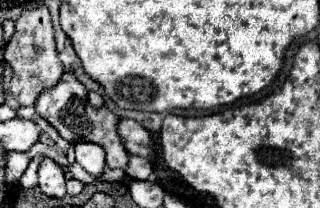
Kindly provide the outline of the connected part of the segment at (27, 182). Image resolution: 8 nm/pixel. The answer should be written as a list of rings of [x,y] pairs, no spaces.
[[[44,156],[32,158],[30,166],[26,168],[26,172],[24,172],[22,178],[20,178],[20,186],[22,186],[22,188],[34,188],[34,186],[36,186],[36,168],[38,168],[38,164],[40,164],[42,158],[44,158]]]

